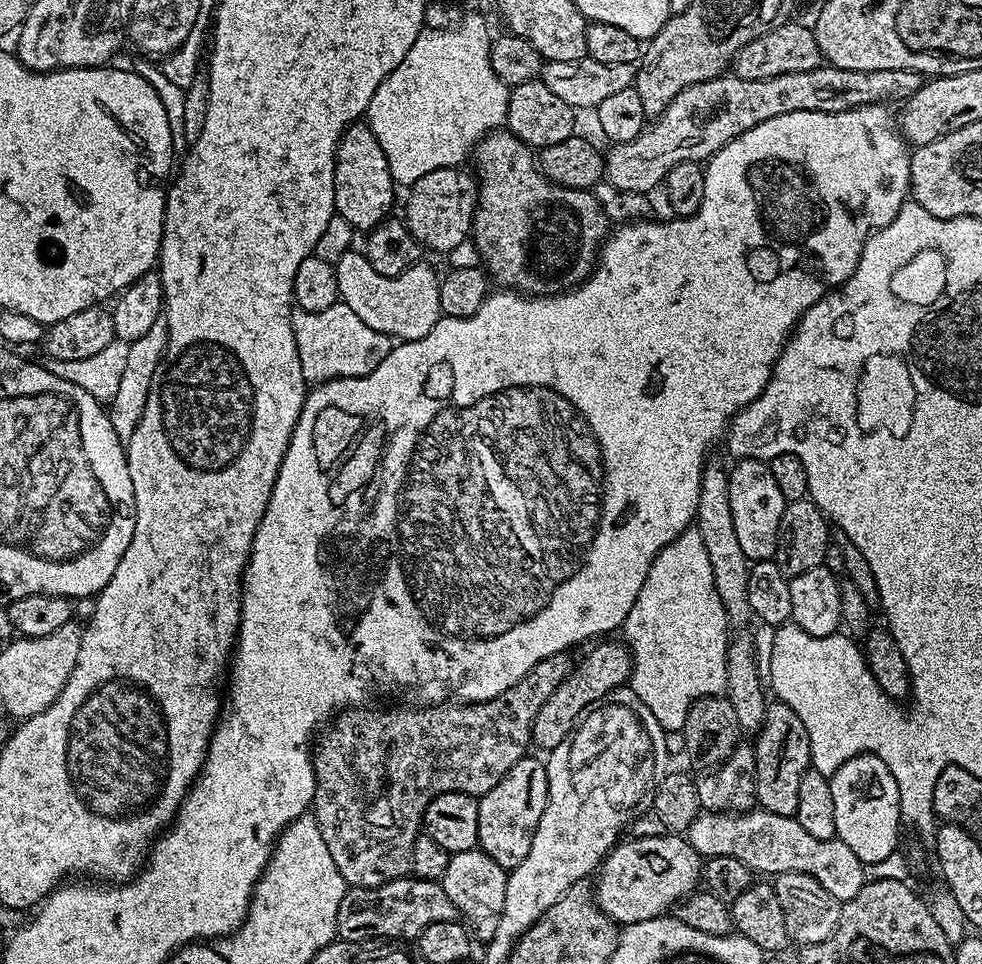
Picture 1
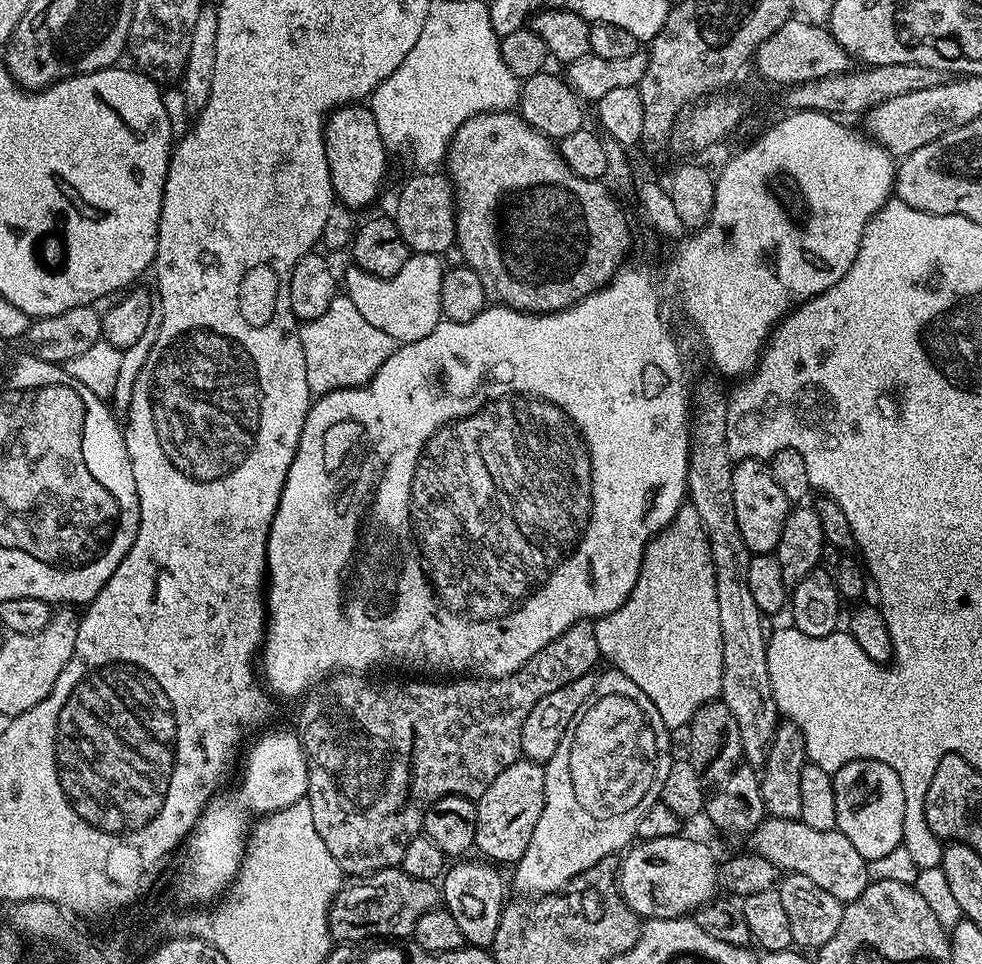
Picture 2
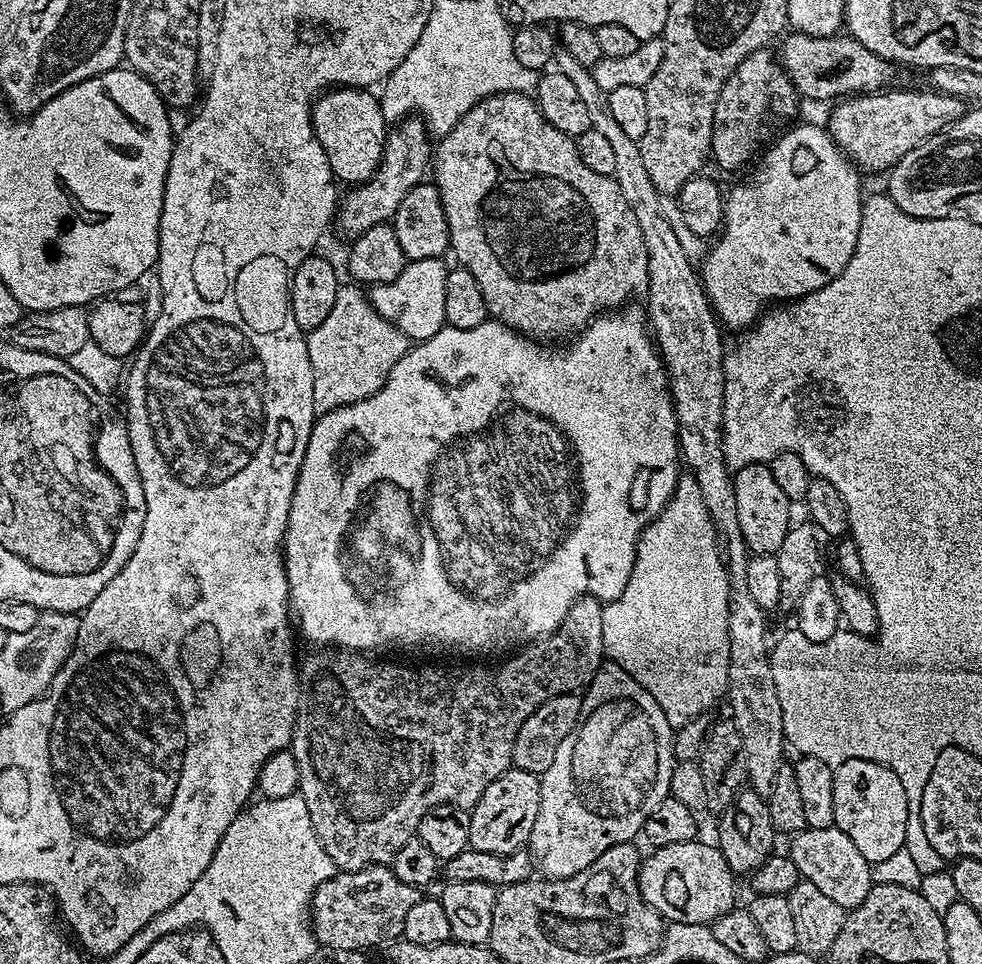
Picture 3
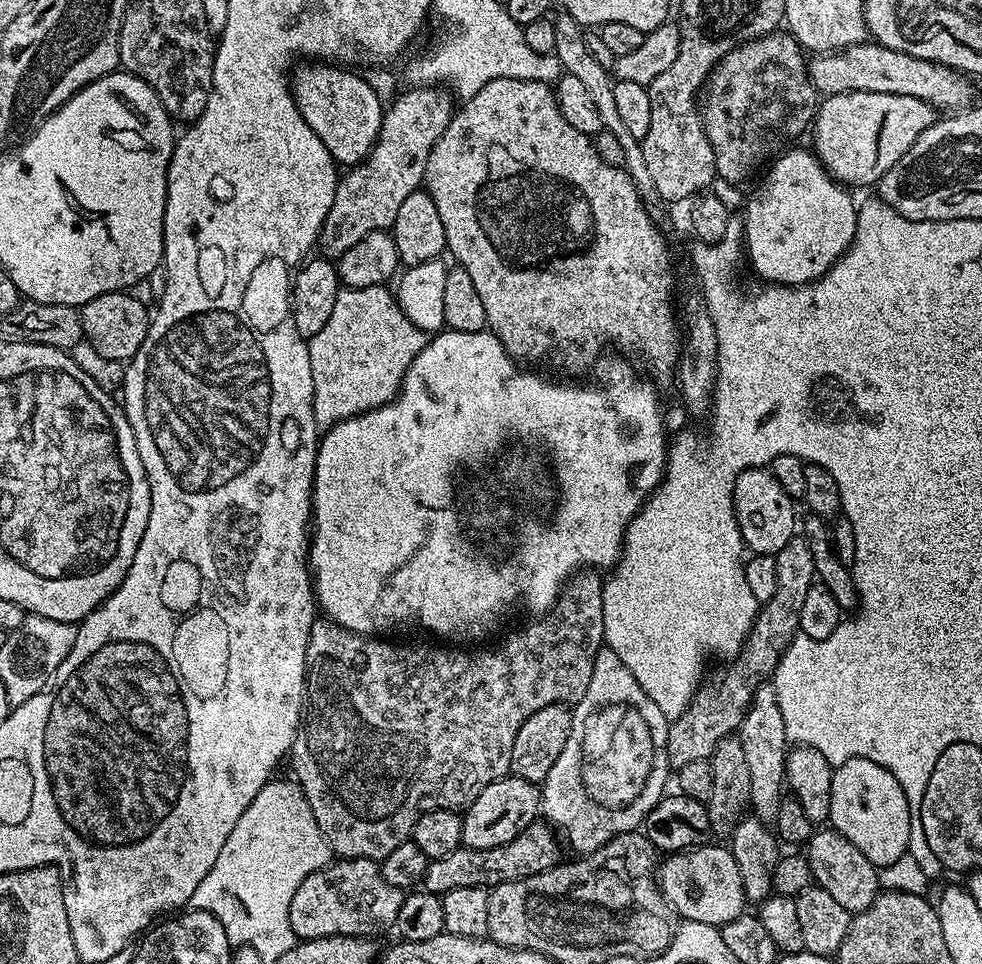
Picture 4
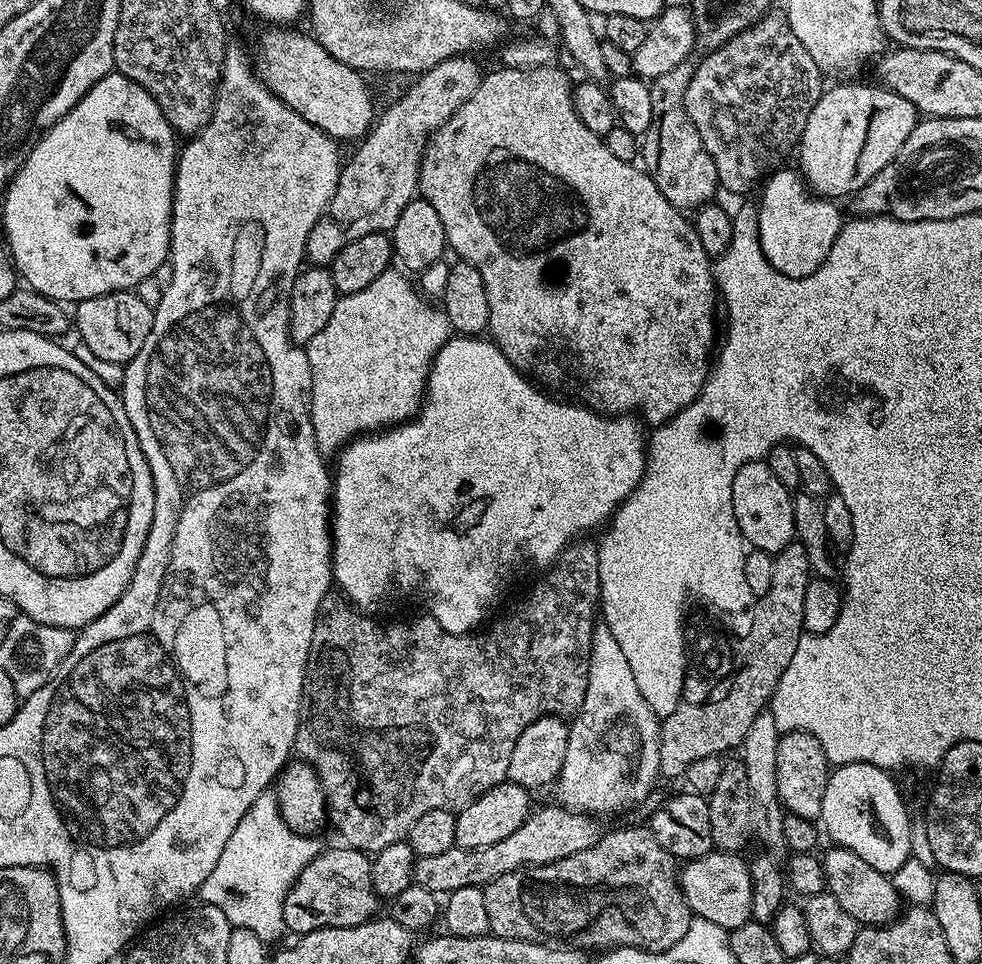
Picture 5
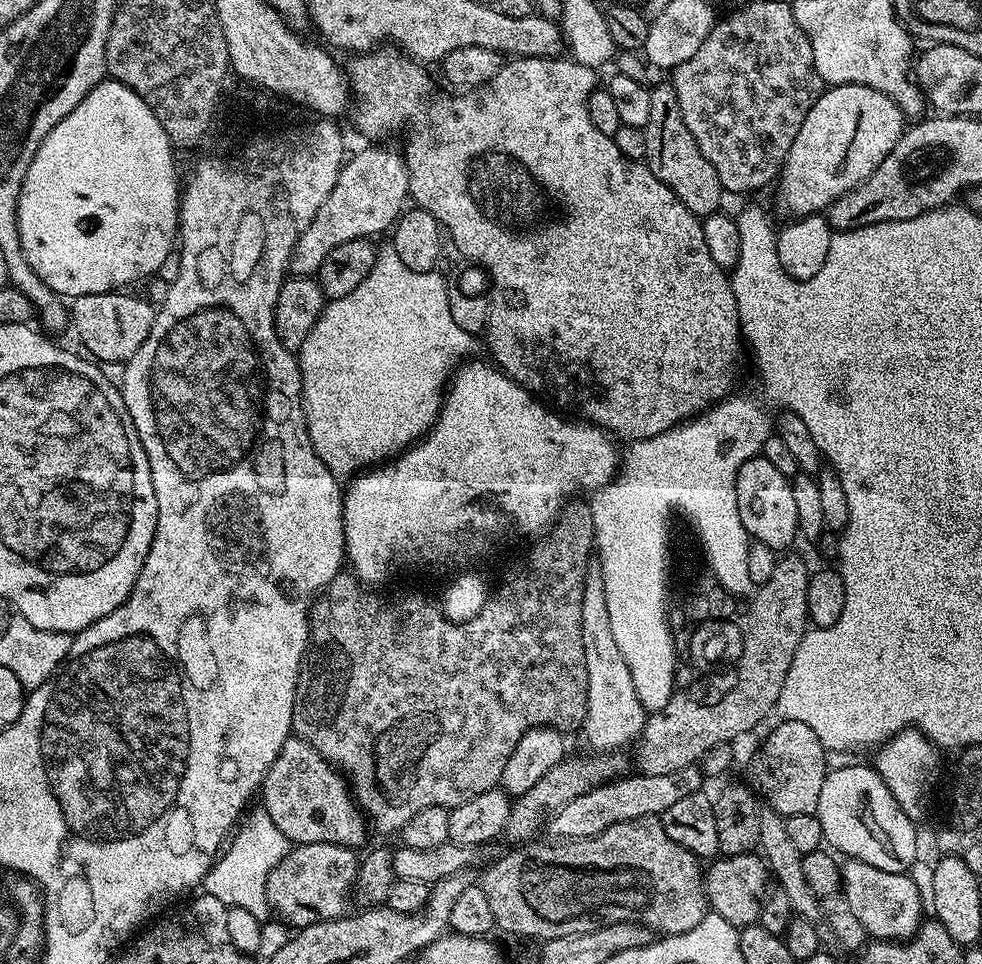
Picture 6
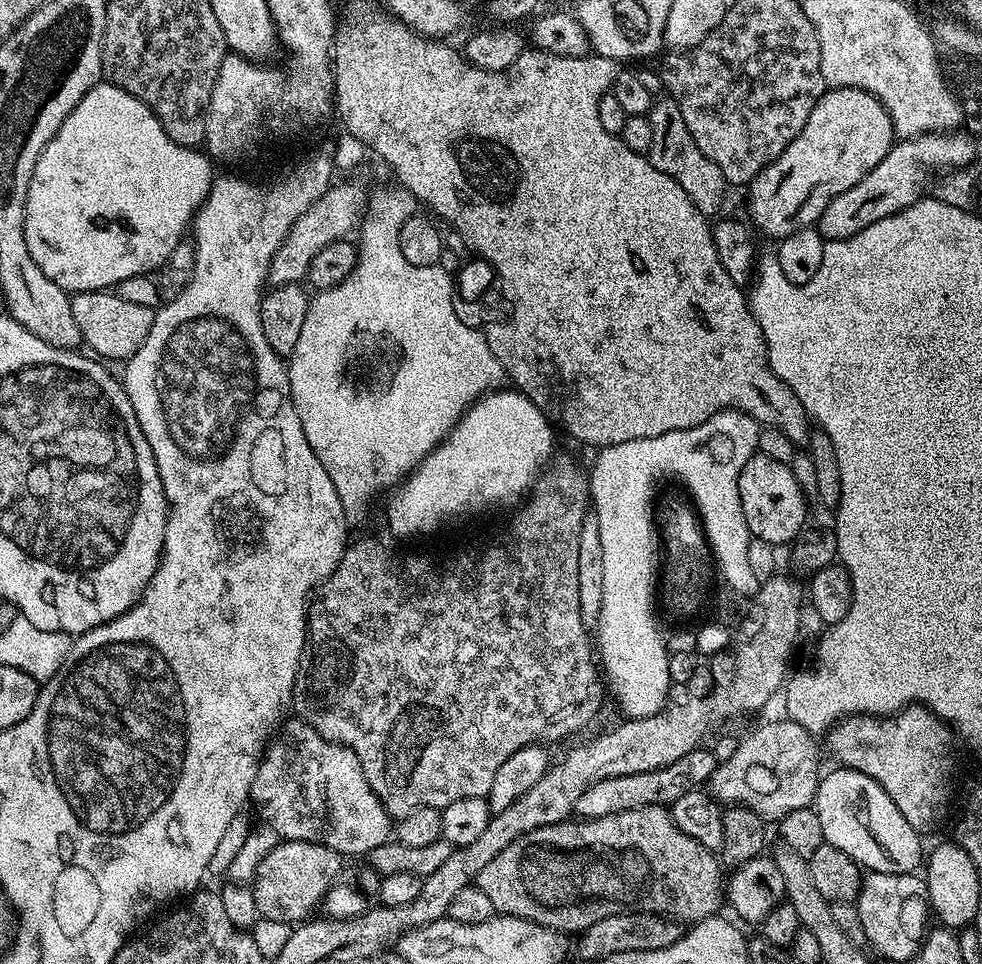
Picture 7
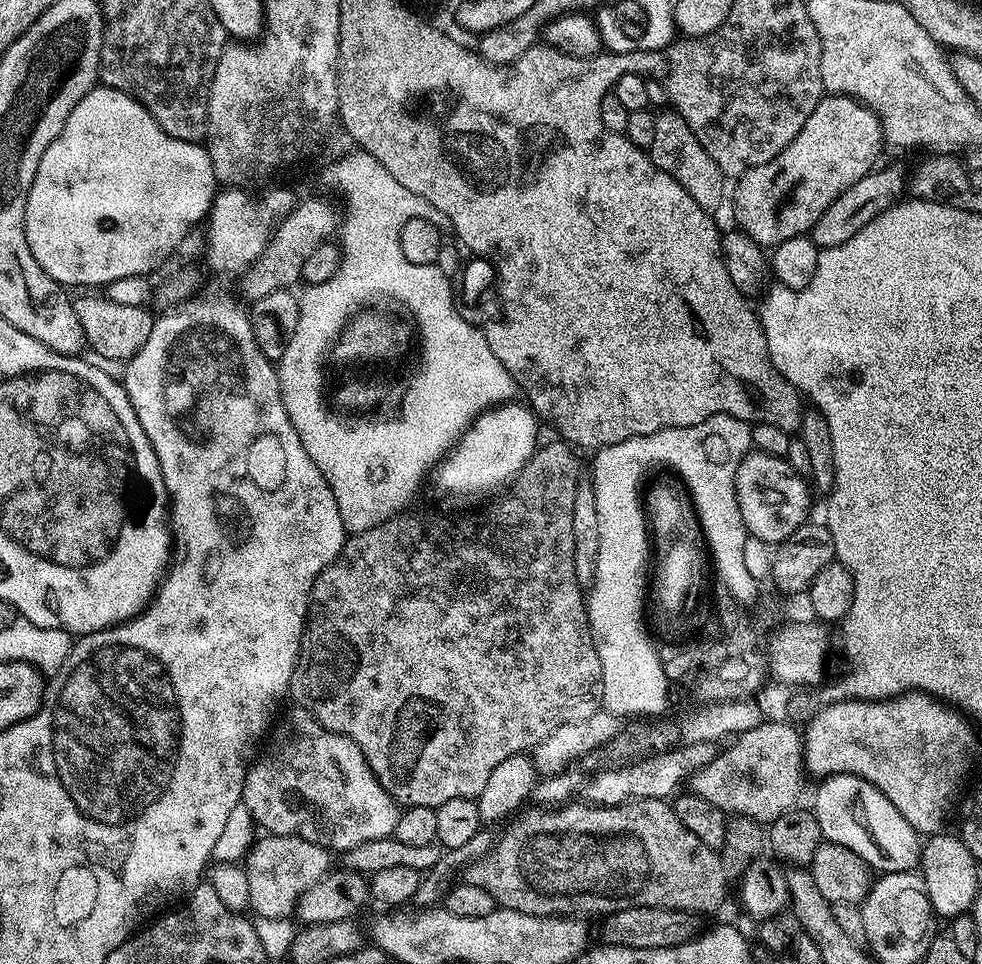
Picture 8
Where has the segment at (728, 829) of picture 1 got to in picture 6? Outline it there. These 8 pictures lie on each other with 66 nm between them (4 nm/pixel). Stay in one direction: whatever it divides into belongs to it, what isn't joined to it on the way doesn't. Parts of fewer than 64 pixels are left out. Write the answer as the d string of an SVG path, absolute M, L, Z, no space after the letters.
M845 859L840 864L840 882L850 911L862 922L871 939L903 942L920 927L924 911L918 888L908 874L880 870L861 860Z

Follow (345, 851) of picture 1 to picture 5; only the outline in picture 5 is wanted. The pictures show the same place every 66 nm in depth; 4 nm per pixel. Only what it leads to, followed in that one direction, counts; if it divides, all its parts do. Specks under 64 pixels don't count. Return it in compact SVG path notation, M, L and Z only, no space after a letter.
M584 542L569 543L560 559L551 565L545 571L548 573L529 590L528 597L509 616L504 616L501 620L493 619L479 634L455 636L427 619L416 620L413 624L408 620L402 621L401 624L379 624L368 617L371 615L353 608L343 599L326 598L322 601L320 612L316 615L314 638L310 642L310 654L304 675L304 697L300 703L300 725L294 752L299 759L307 760L308 765L316 771L316 777L324 790L330 824L340 831L340 836L344 839L341 841L347 847L356 848L365 854L375 854L386 850L386 846L394 842L407 840L410 826L414 826L414 822L418 822L418 818L422 818L426 810L450 810L457 813L460 809L470 806L470 802L486 794L486 790L507 781L510 754L514 754L514 742L518 742L518 734L522 734L522 730L526 730L530 722L534 722L540 716L572 718L580 711L586 698L592 630L600 604L598 548L595 543L580 543Z

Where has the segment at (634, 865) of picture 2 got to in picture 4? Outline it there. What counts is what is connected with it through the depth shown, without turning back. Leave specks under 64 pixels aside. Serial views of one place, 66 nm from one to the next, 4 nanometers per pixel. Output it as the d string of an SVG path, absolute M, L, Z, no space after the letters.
M715 842L689 848L687 852L674 852L659 865L658 883L672 911L685 921L722 926L745 915L746 901L742 874L738 874L738 862L734 862L731 847Z

